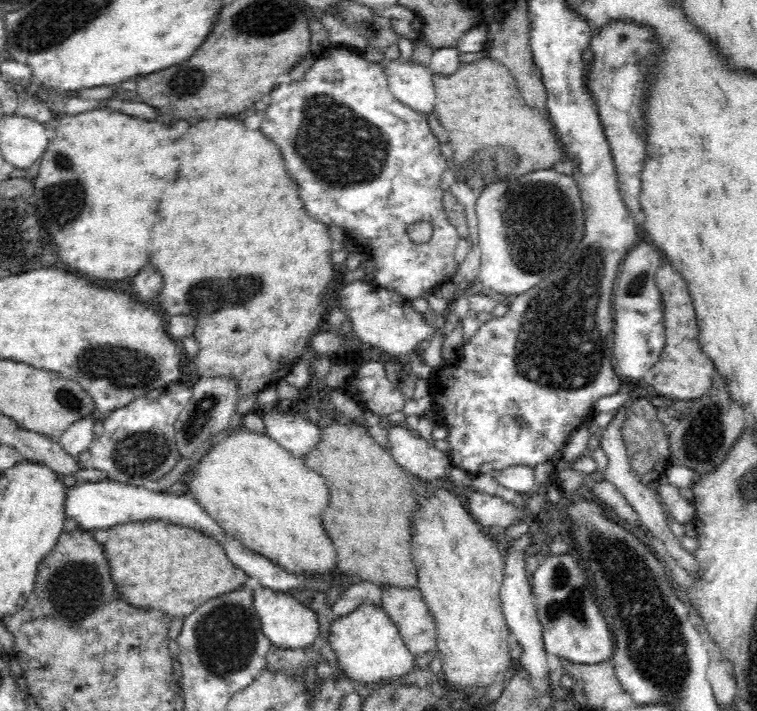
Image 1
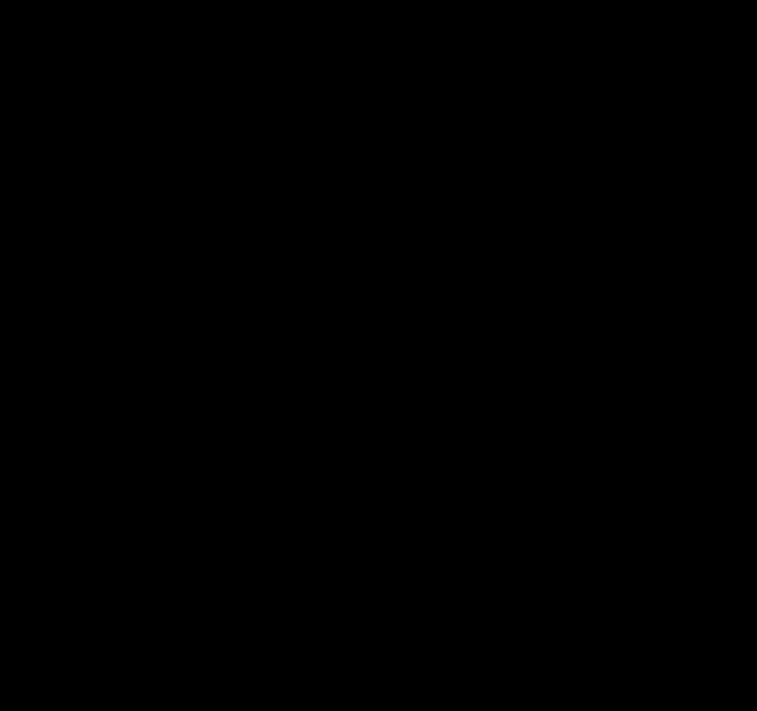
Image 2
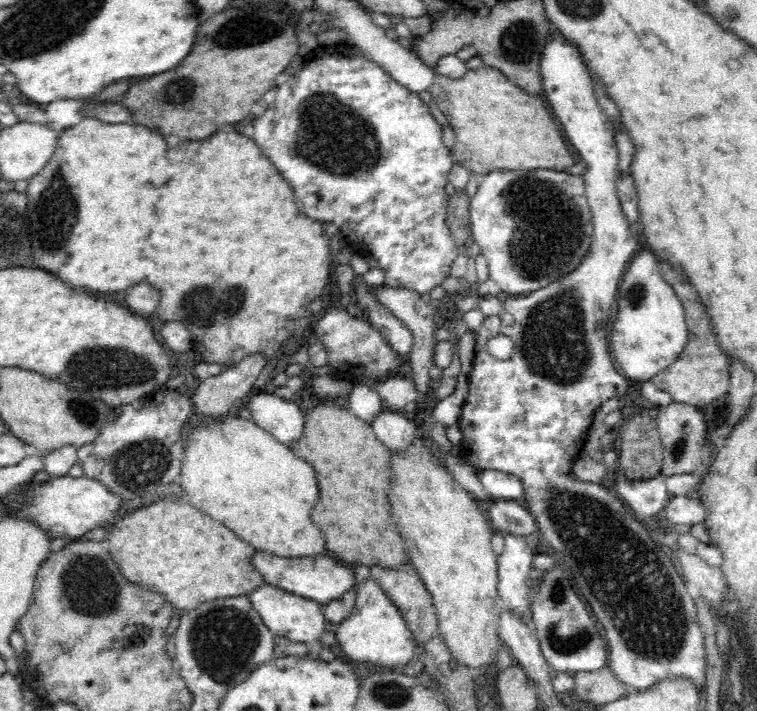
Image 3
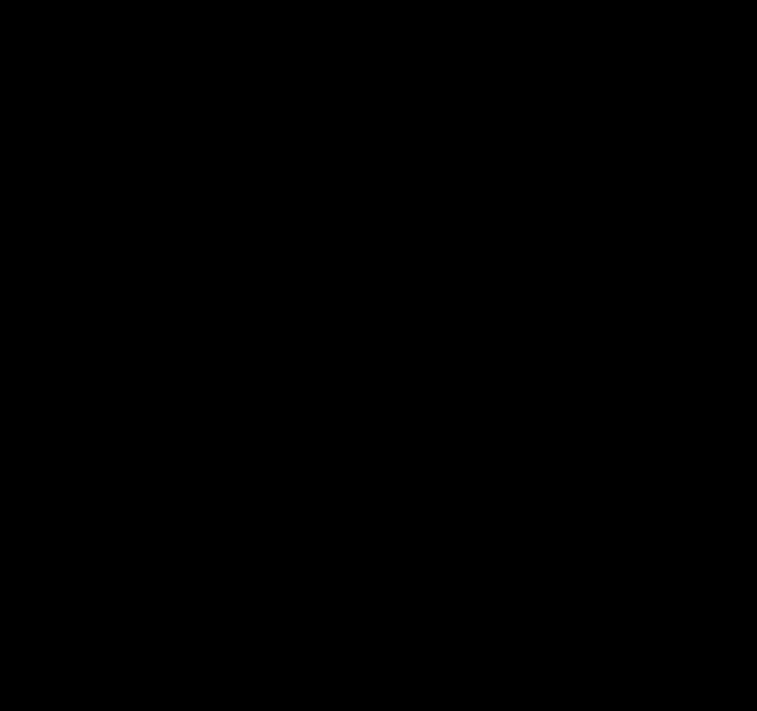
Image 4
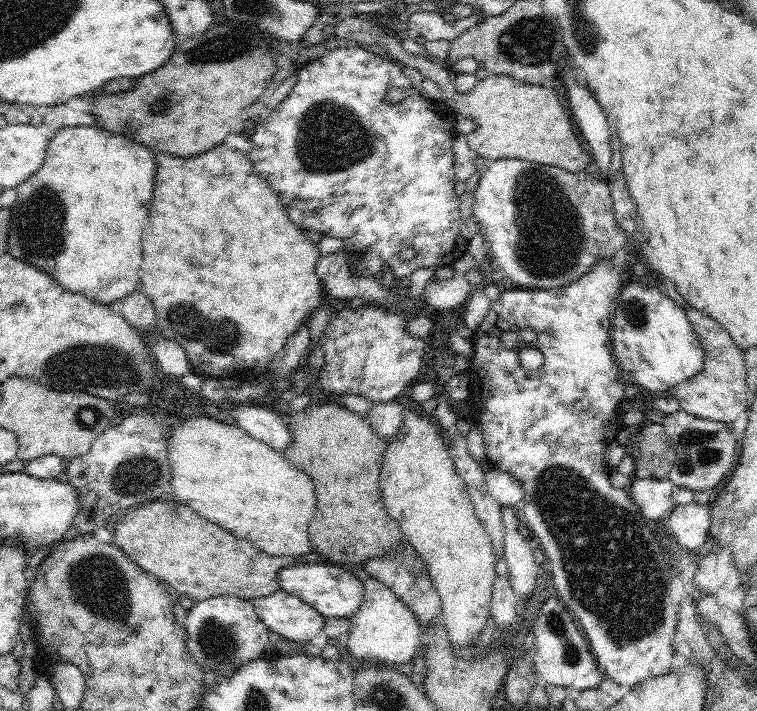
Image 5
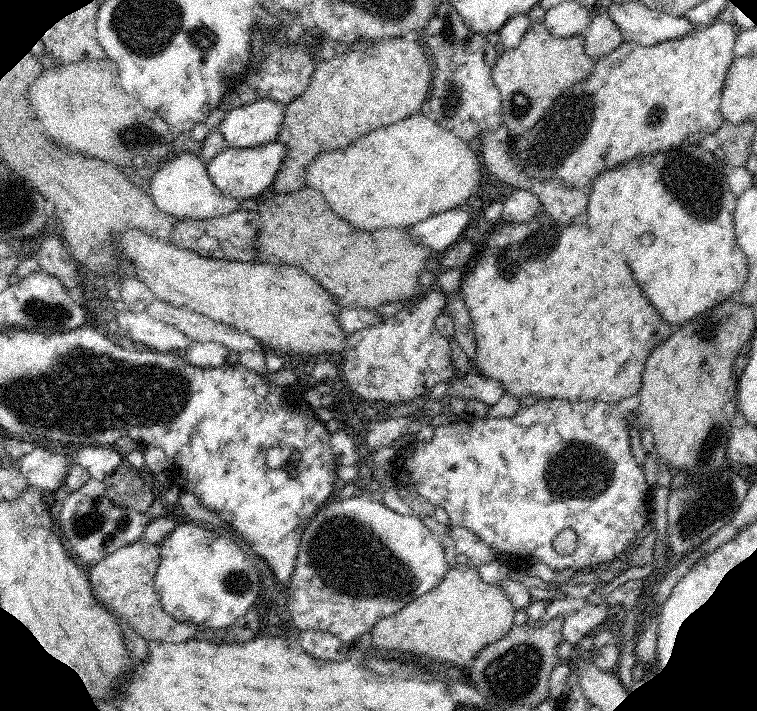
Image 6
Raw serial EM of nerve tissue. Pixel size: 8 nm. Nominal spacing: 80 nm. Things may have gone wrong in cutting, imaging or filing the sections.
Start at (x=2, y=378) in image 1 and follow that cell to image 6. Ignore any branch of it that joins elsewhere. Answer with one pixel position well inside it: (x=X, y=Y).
(x=531, y=78)

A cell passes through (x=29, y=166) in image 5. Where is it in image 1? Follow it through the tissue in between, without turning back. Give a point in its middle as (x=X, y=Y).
(x=23, y=141)

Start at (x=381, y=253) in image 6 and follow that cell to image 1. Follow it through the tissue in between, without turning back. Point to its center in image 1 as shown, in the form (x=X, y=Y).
(x=369, y=516)

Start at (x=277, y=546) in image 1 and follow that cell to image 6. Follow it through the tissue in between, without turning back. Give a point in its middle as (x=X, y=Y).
(x=404, y=173)

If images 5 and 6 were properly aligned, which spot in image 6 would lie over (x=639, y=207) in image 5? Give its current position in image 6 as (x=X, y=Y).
(x=312, y=656)

